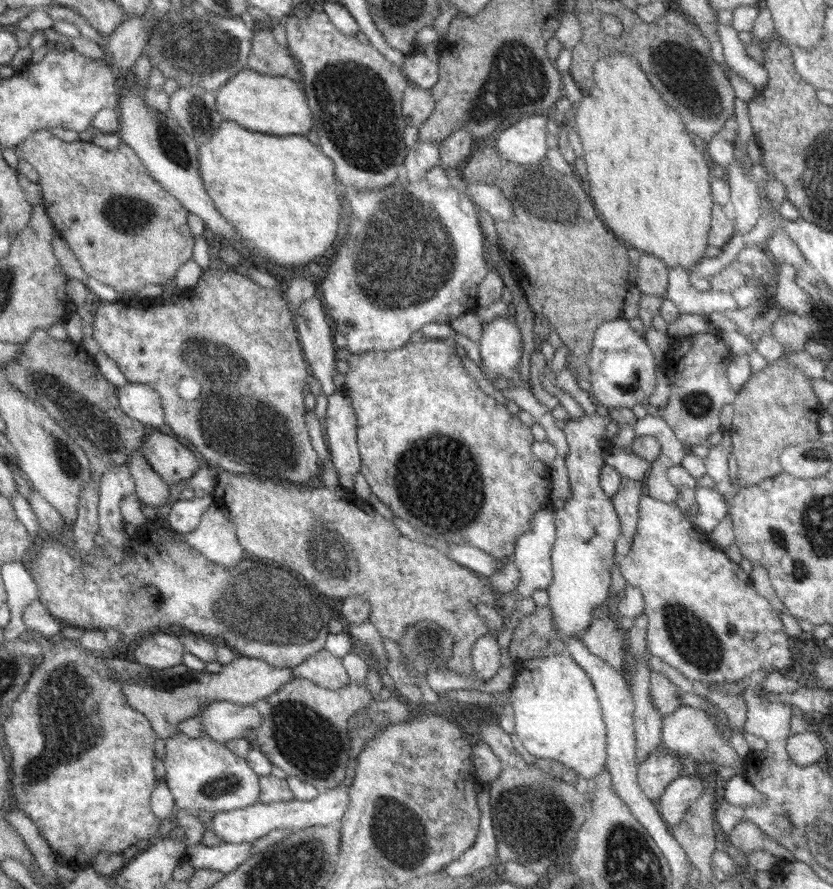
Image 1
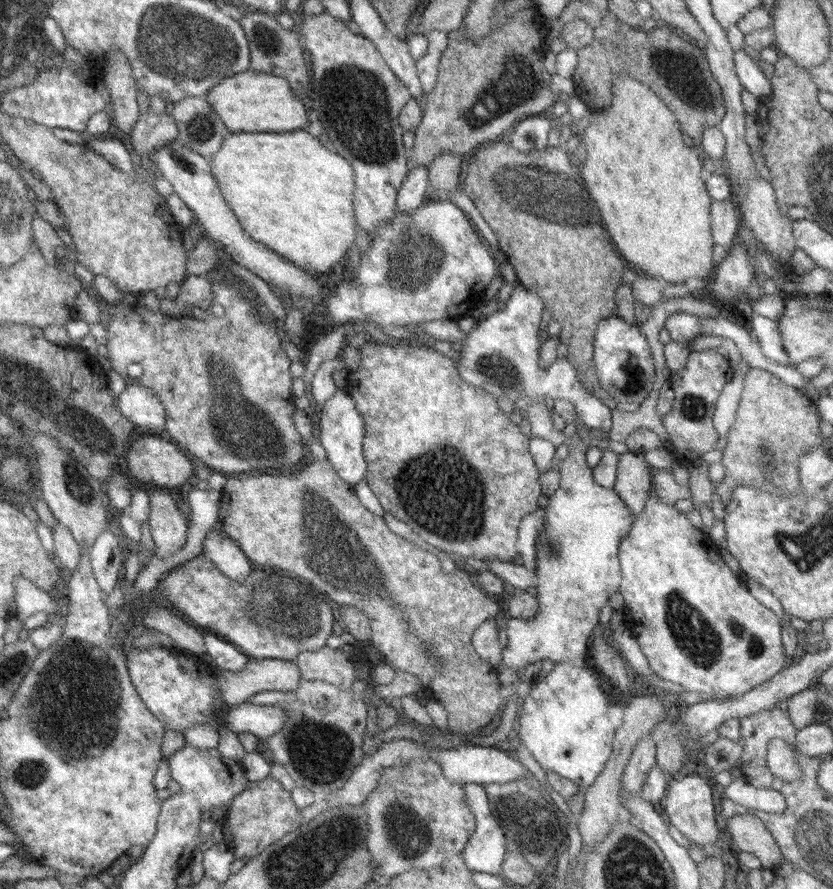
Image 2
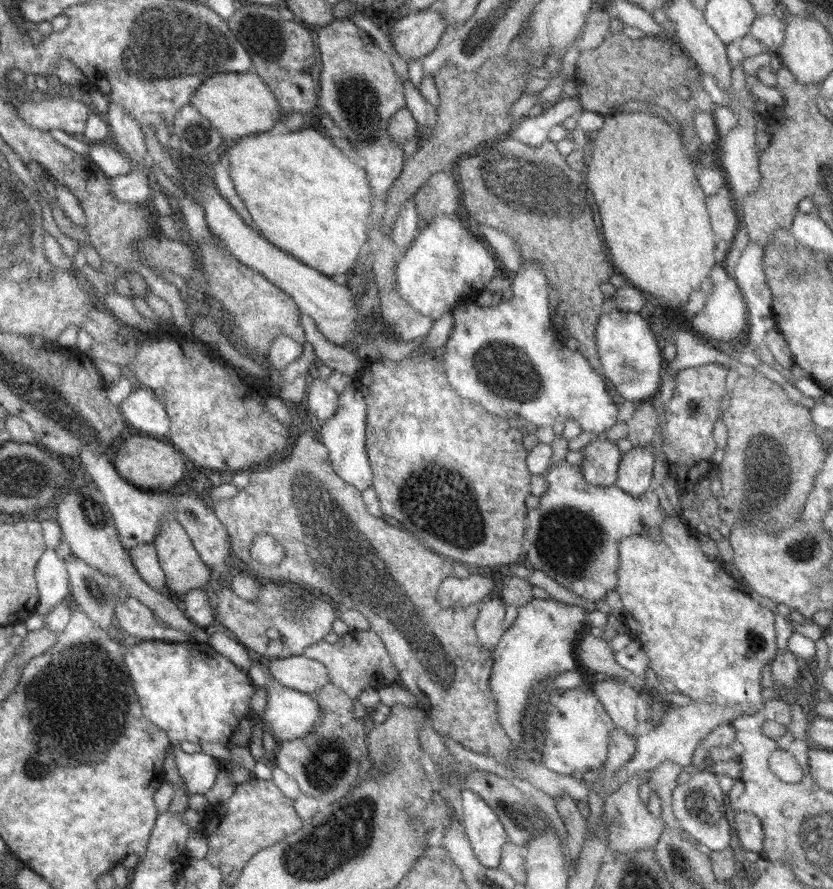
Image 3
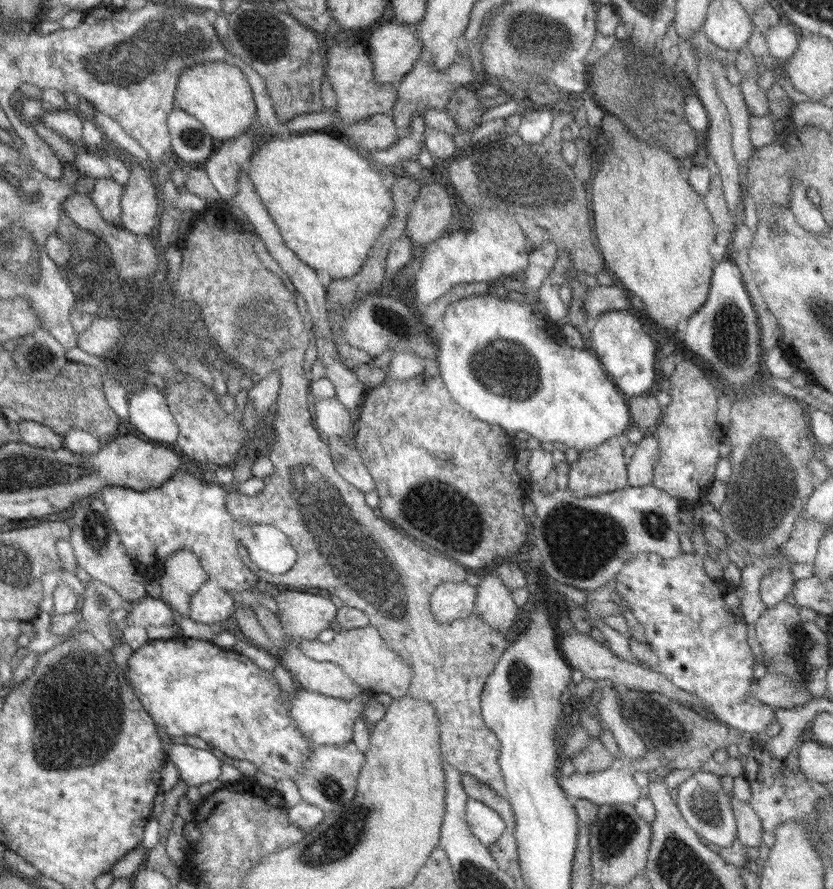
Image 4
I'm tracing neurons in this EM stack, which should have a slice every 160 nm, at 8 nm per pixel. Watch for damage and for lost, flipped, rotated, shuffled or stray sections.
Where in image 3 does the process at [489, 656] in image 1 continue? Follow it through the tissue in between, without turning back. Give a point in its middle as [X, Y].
[490, 623]

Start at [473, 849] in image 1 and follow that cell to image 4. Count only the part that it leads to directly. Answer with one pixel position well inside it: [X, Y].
[486, 825]

